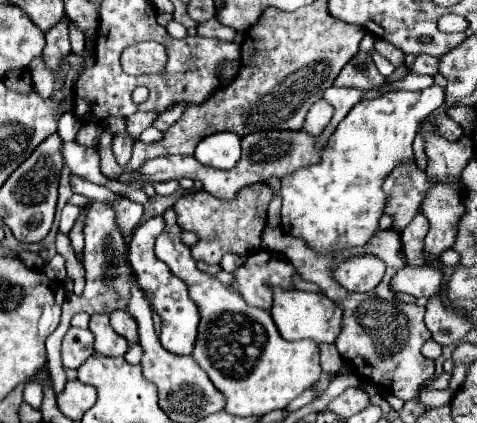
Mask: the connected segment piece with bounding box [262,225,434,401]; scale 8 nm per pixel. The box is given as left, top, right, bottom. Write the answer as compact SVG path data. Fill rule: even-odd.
M266 225L262 231L262 249L270 251L282 251L300 271L304 281L312 281L322 287L322 293L330 297L338 307L344 311L342 319L342 333L336 339L336 347L340 355L356 369L364 373L356 373L360 379L370 381L374 385L384 385L388 391L398 391L398 397L402 401L416 399L420 387L434 377L434 361L426 359L420 353L420 347L430 339L430 331L424 325L424 307L418 307L414 303L402 303L390 289L390 281L398 269L406 265L406 255L400 243L400 233L394 229L378 231L374 239L368 243L368 247L353 247L346 249L343 255L316 255L316 251L308 251L304 247L302 239L296 239L288 233L278 231L278 227ZM360 254L376 255L378 259L386 261L386 273L384 279L368 293L352 293L346 291L338 281L332 277L332 272L342 259Z

